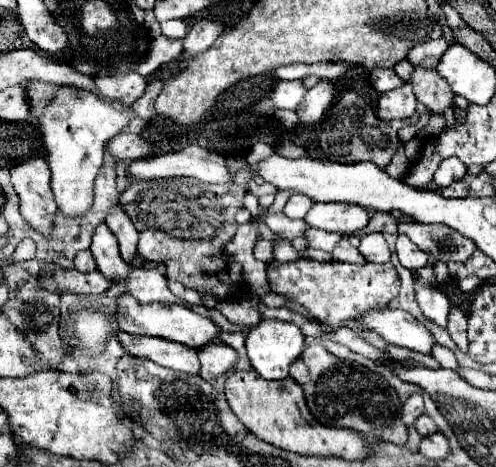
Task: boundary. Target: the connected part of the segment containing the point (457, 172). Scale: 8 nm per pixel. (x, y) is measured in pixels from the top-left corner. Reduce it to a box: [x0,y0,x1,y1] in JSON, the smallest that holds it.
[434,157,468,187]

